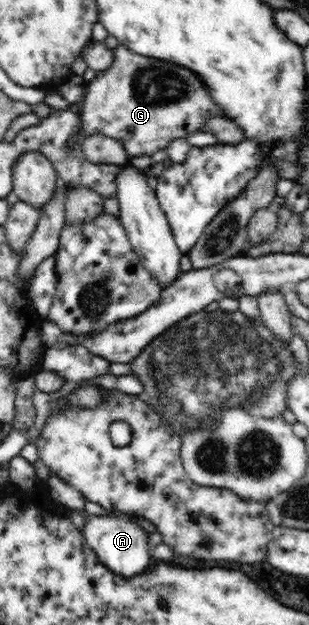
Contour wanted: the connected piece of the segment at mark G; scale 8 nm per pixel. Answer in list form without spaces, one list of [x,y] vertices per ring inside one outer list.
[[[123,43],[112,53],[112,66],[96,71],[95,77],[84,86],[84,100],[78,104],[80,126],[70,140],[74,145],[80,145],[85,136],[100,133],[122,141],[129,157],[150,156],[156,150],[165,149],[171,140],[186,139],[193,132],[205,132],[203,126],[207,118],[222,116],[199,76],[189,68],[140,56],[125,48]]]

